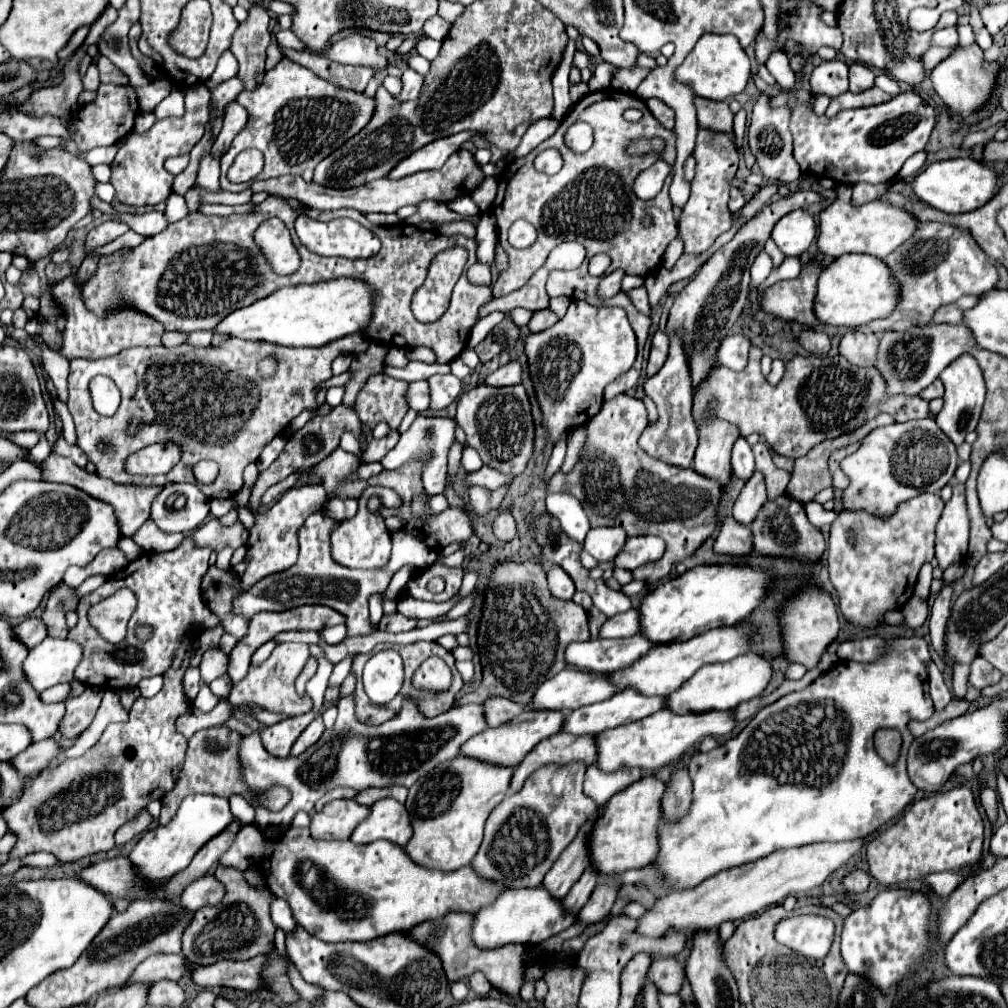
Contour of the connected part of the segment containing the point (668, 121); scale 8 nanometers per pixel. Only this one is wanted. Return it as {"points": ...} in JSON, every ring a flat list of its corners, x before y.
{"points":[[649,98,647,100,647,108,655,114,655,118,665,126,665,128,673,128,675,126,675,110,669,108,665,102,657,100,657,98]]}

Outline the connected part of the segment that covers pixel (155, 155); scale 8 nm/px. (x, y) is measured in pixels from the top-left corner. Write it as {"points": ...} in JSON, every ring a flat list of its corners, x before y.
{"points":[[205,84,188,88,185,94,185,113,180,118,157,120,145,134,131,134,123,148,117,152,117,168,121,172,111,172,111,184,115,188,115,200,129,206,155,206,167,200,171,194,173,174,163,168,165,158,189,154,191,148,201,140,203,126,209,120,207,106,211,94]]}

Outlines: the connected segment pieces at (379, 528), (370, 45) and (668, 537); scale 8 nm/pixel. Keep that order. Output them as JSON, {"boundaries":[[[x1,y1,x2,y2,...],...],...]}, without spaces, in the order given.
{"boundaries":[[[369,486,367,490,363,490,361,500,359,500,359,510,353,518,339,522,339,526,331,532,331,556,335,562,339,562,341,566,347,568,383,568,389,562,389,554,391,554,391,532,385,526,385,520,379,514,369,514,367,510,367,500,371,496,381,496,383,506,387,508,399,508,403,502,399,498,399,494,395,494,395,490,391,488,379,488,377,492,373,486]],[[351,34,335,44,331,44,327,50,315,52,323,58,329,58,339,64,353,64,353,66,369,66,375,70,377,76,377,44,371,38,365,38,363,34]],[[625,394,605,400,601,406,601,412,587,422,587,438,579,452,579,462,573,466,571,472,563,474,557,472,553,476,553,482,549,490,565,490,569,494,575,494,579,502,585,506,585,512,591,520,591,526,621,526,627,536,659,536,667,542,667,552,661,560,651,562,643,570,635,570,635,580,647,580,649,584,657,582,659,578,667,576,671,566,675,562,683,562,687,556,691,556,717,528,719,518,717,510,723,500,723,488,717,480,705,478,703,474,697,474,693,468,679,468,669,466,665,462,657,462,655,458,649,458,645,452,639,450,637,440,641,432,647,426,647,408,641,400,629,398]]]}

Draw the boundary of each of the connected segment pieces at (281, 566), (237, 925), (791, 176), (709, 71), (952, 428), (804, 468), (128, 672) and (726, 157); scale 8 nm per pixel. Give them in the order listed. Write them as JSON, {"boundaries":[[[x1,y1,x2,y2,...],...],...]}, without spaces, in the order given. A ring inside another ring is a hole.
{"boundaries":[[[313,484,313,486,299,486,293,488,289,492,285,492,271,508,269,512,257,514,257,524,249,530,249,540,247,540,247,560,249,560,249,568,245,570,241,584,243,588,253,586,253,582,259,582,261,578,277,572,277,570,285,570,289,566,293,566,293,562,297,562,297,530,301,526,301,522,305,522,305,518,313,512,317,512,321,508,321,504,325,502,325,488,321,484]],[[217,866,213,874,223,886,225,896,215,906,205,906,193,914,181,936,183,958,187,966,205,966,219,960,249,960,273,948,273,920,269,916,269,890,255,890,247,884,243,872]],[[761,92,761,96,757,98,755,106,753,106,755,116,751,118,751,126,749,126,749,146,751,146,751,154,757,160,757,166,761,168,763,176,767,180,777,180,781,184,791,184,797,182,801,176,801,170,793,158,793,140,791,140,791,132,789,132,789,116,791,110,789,108,773,108,771,106,771,94]],[[703,34,693,48,693,52,685,58,681,66,675,68,675,80,679,84,689,86,697,96,709,98,709,100,727,100,739,92,745,90,747,80,751,76,751,64,737,42,735,36,729,34]],[[961,354,955,362,951,362,939,376,945,384,945,404,943,410,935,416,937,426,951,438,951,442,955,446,961,446,965,442,965,436,977,428,979,416,981,416,981,406,985,400,985,382,983,382,983,374,981,368,977,364,977,360,971,354]],[[879,414,877,418,865,422,861,428,843,434,839,438,833,440,825,440,817,446,813,446,805,456,795,460,795,468,791,472,791,482,785,490,785,494,793,496,799,502,809,502,817,492,821,492,823,488,831,486,831,474,827,470,827,458,831,456,833,450,843,448,847,444,859,442,861,438,865,438,873,428,877,426,885,426,885,424,893,424,895,420,889,414]],[[185,536,181,546,169,552,147,552,141,554,137,560,133,560,125,570,113,574,113,578,107,578,103,586,99,586,89,596,83,596,77,606,77,626,69,630,67,640,77,642,83,648,83,658,75,668,75,678,83,682,85,686,103,688,103,690,123,690,137,686,141,678,163,674,169,668,169,662,173,658,173,650,177,648,177,642,181,640,181,634,193,632,199,634,201,628,213,628,219,618,207,610,205,602,201,602,201,580,209,568,211,548,199,548,193,540,193,536],[121,588,129,588,137,596,137,608,129,620,127,636,119,644,105,642,99,632,89,624,87,610,111,596,113,592],[137,624,151,624,153,636,147,642,137,640,135,626]],[[699,130,693,158,697,160,697,174,691,184,691,196,679,220,679,234,683,236,687,254,701,254,717,240,717,236,731,228,731,212,727,208,727,202,739,158,727,134,715,134,709,130]]]}

